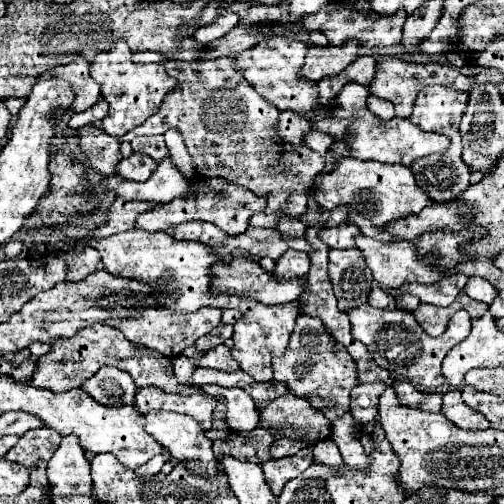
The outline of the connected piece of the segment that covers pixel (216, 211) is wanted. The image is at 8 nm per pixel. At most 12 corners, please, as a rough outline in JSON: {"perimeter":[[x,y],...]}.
{"perimeter":[[224,180],[136,218],[146,232],[204,220],[226,234],[246,232],[266,200]]}

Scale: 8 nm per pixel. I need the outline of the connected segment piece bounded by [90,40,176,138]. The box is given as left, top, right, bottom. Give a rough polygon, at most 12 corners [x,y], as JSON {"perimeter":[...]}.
{"perimeter":[[126,40],[98,52],[90,76],[116,138],[158,112],[176,80],[162,64],[134,64]]}

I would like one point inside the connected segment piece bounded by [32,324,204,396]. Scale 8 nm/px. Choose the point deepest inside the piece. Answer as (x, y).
(89, 348)

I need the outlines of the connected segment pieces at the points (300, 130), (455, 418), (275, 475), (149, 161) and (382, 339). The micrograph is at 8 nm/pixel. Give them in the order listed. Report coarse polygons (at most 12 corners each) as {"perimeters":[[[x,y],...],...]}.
{"perimeters":[[[280,114],[280,142],[300,144],[310,132],[308,116]],[[458,390],[444,394],[442,414],[462,430],[490,428]],[[312,448],[294,456],[262,462],[270,490],[280,494],[284,484],[312,464]],[[134,152],[120,162],[118,174],[144,182],[158,162]],[[406,310],[348,316],[378,366],[414,386],[446,384],[448,350],[470,332],[458,310],[438,338]]]}

